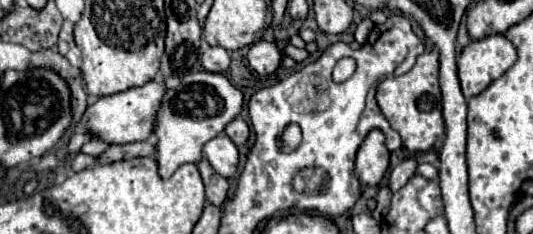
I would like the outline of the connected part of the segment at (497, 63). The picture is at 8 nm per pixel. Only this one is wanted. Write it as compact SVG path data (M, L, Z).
M504 35L472 41L458 55L458 79L466 99L478 95L516 61L516 49Z

